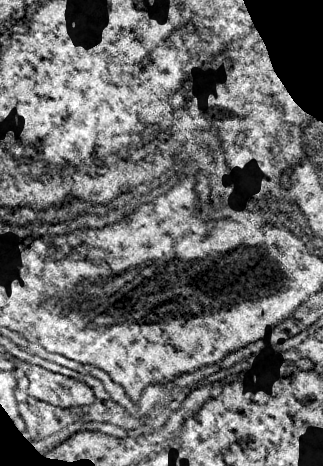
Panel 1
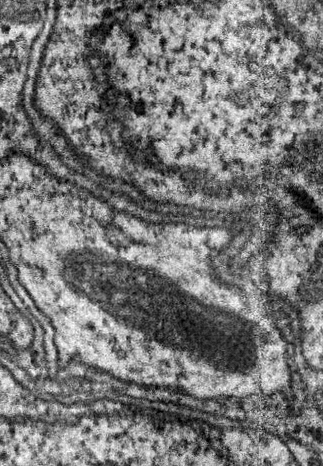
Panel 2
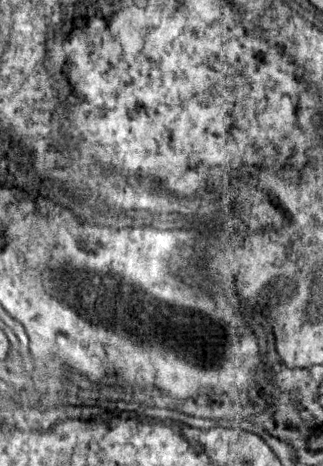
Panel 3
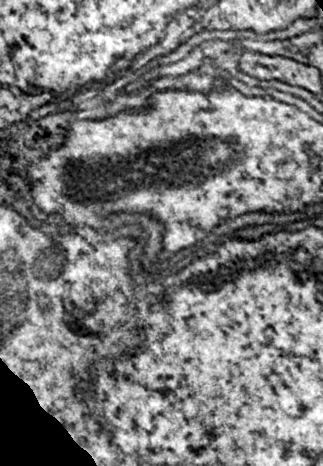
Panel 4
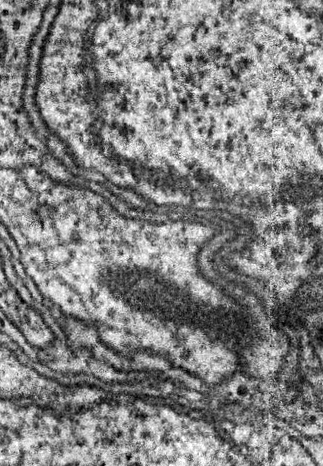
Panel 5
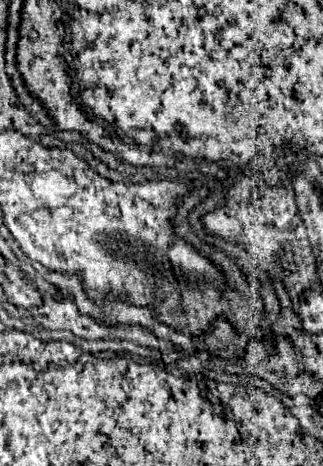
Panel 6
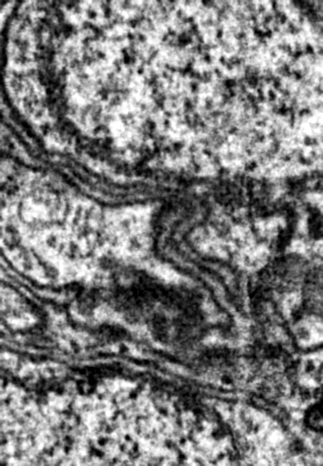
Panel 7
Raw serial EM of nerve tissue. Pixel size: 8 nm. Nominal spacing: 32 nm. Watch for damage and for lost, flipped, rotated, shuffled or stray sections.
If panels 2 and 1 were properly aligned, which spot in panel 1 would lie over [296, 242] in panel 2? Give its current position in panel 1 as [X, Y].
[244, 153]

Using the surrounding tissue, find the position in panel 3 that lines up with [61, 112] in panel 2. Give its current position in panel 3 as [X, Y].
[25, 121]

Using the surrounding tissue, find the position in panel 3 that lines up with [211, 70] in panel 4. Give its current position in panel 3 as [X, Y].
[37, 364]

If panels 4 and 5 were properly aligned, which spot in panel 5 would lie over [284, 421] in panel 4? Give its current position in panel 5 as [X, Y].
[223, 24]

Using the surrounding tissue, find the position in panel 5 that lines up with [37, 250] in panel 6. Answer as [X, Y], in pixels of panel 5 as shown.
[54, 290]

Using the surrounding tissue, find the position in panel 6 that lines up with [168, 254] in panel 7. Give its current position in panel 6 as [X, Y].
[176, 236]

